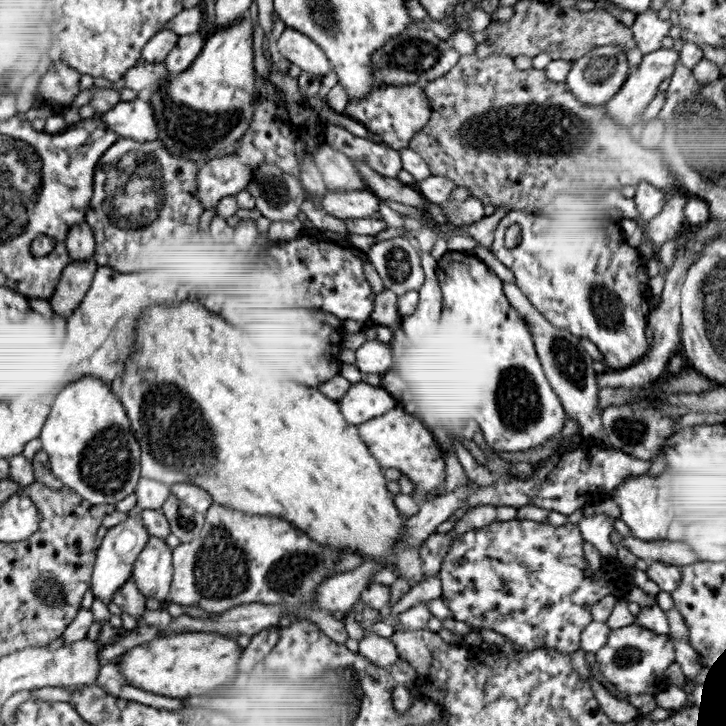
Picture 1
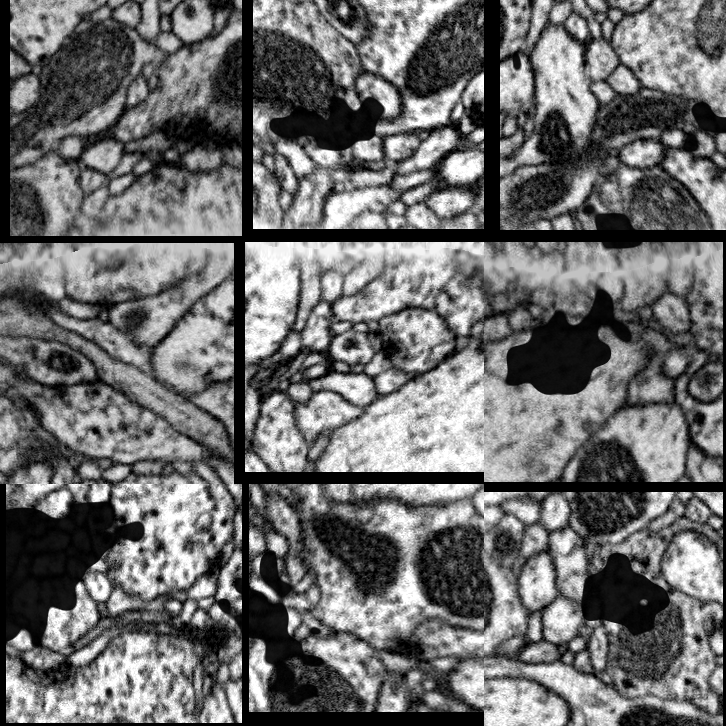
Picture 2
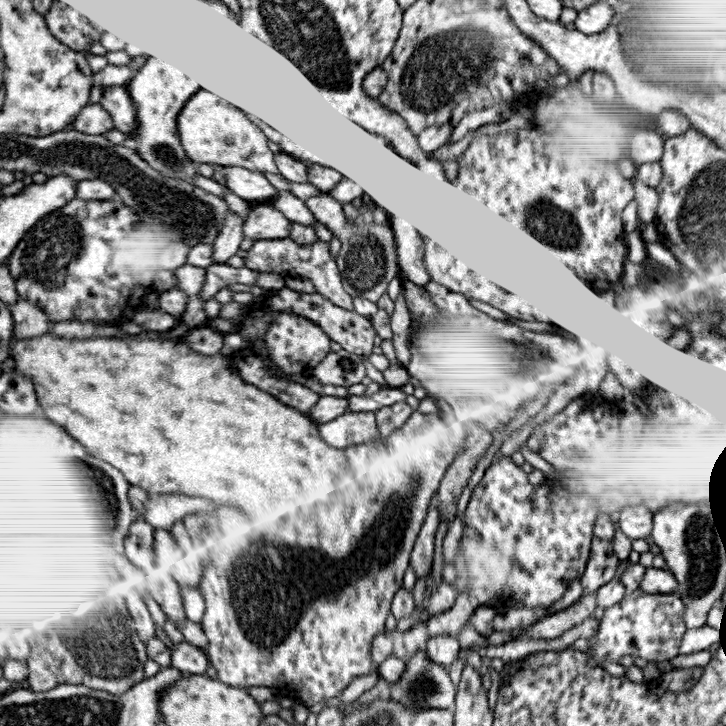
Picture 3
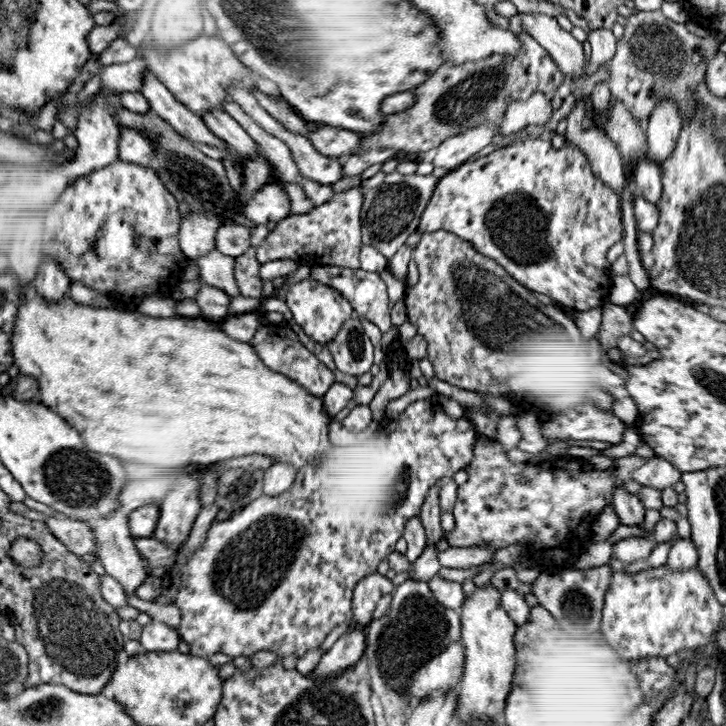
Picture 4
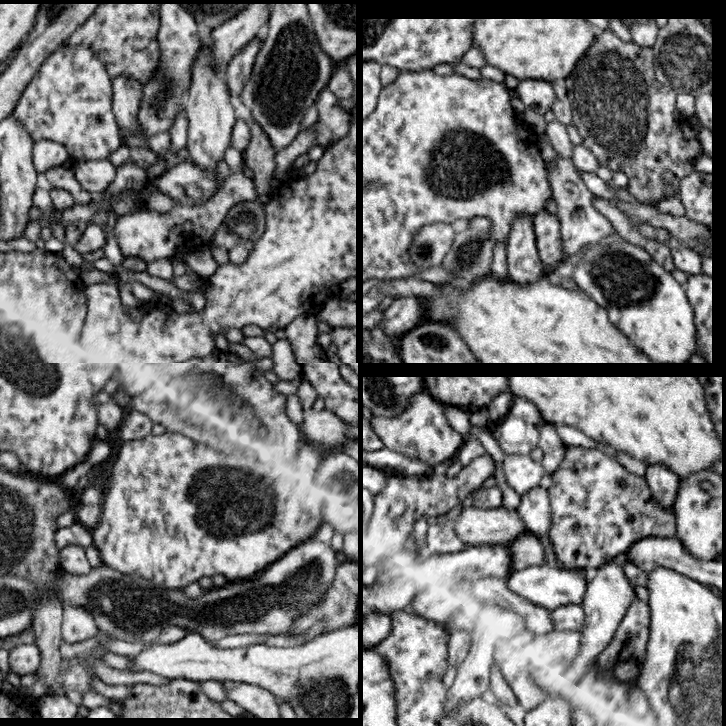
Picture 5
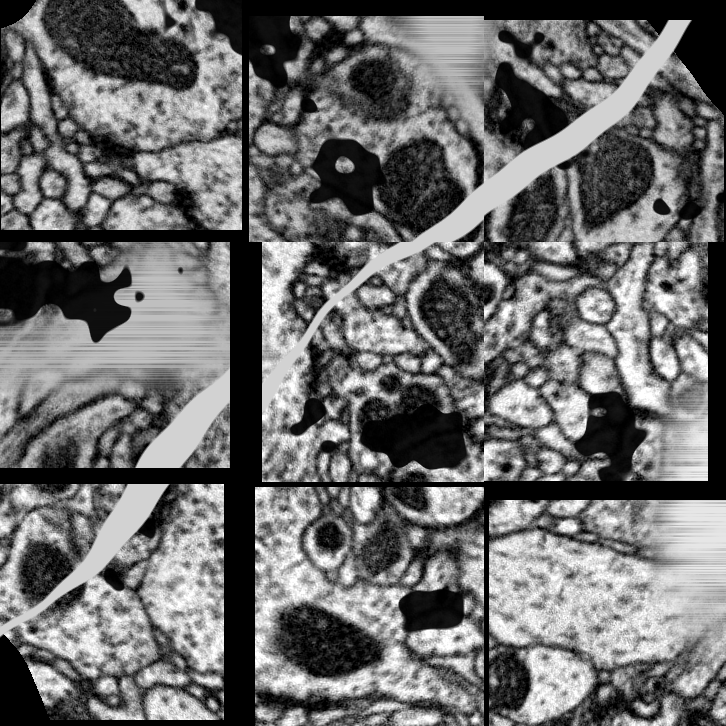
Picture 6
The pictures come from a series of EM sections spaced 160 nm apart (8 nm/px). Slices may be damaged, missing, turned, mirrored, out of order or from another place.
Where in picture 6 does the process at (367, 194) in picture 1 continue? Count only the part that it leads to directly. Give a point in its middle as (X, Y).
(579, 417)

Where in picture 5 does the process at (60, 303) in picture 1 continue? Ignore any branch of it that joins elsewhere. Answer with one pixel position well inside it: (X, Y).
(663, 483)

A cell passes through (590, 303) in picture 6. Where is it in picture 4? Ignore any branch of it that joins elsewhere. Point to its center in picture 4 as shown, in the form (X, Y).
(332, 142)

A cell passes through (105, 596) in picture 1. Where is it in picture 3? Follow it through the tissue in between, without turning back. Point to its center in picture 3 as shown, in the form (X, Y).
(138, 548)

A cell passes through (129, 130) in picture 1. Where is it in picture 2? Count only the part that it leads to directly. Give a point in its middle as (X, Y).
(645, 153)

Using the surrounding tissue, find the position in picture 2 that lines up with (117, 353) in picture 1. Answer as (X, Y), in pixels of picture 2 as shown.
(615, 391)

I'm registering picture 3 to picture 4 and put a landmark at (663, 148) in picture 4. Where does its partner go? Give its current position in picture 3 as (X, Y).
(670, 125)

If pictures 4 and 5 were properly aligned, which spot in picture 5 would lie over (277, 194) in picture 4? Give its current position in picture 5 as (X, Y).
(451, 542)

